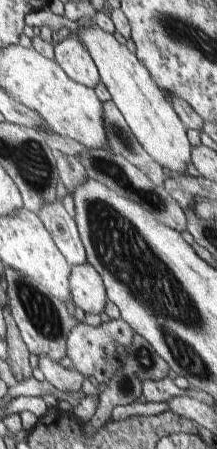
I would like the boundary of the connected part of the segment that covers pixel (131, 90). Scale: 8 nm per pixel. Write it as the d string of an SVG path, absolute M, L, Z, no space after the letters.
M96 23L88 29L81 27L78 34L81 42L90 50L111 98L121 109L139 142L163 168L171 170L173 176L186 174L185 168L192 160L194 146L191 146L187 138L187 126L183 119L166 97L163 88L155 82L150 70L139 60L136 53L121 44L113 33L105 32Z

